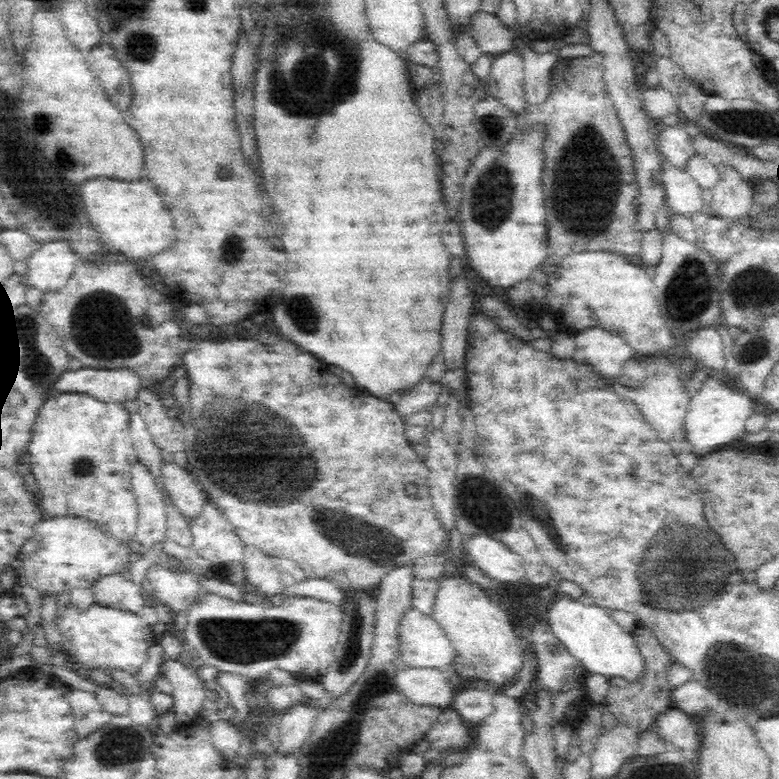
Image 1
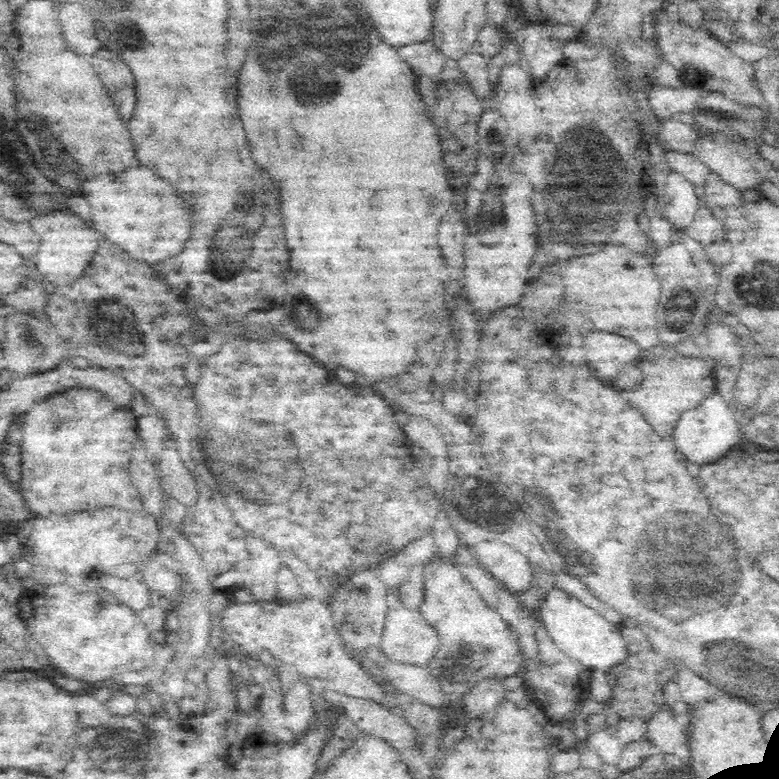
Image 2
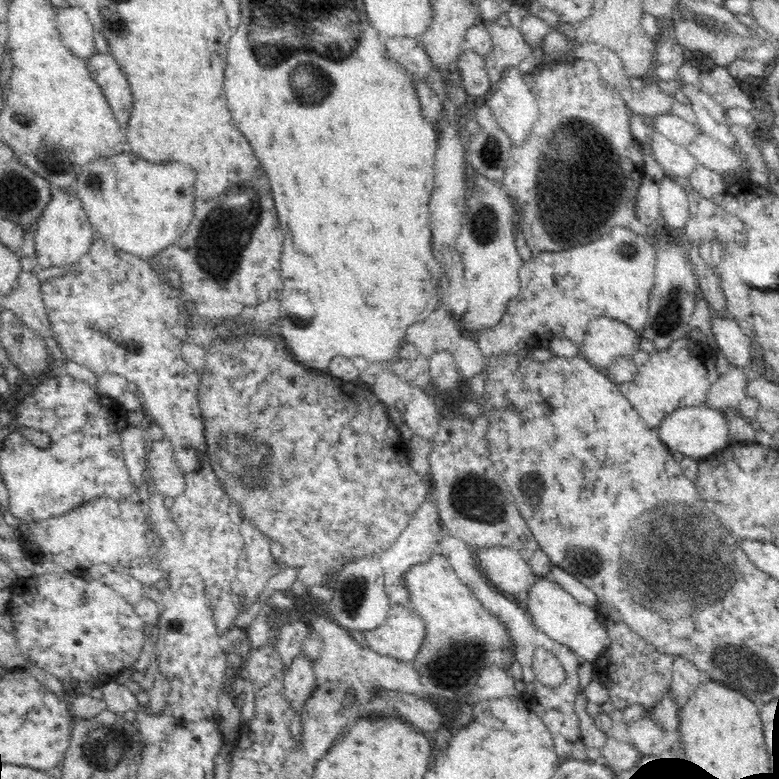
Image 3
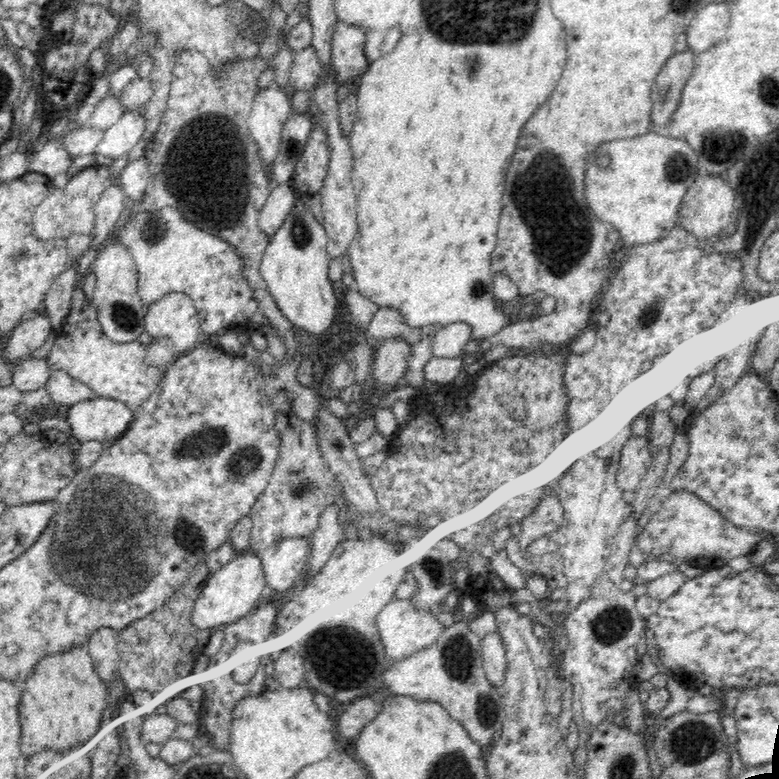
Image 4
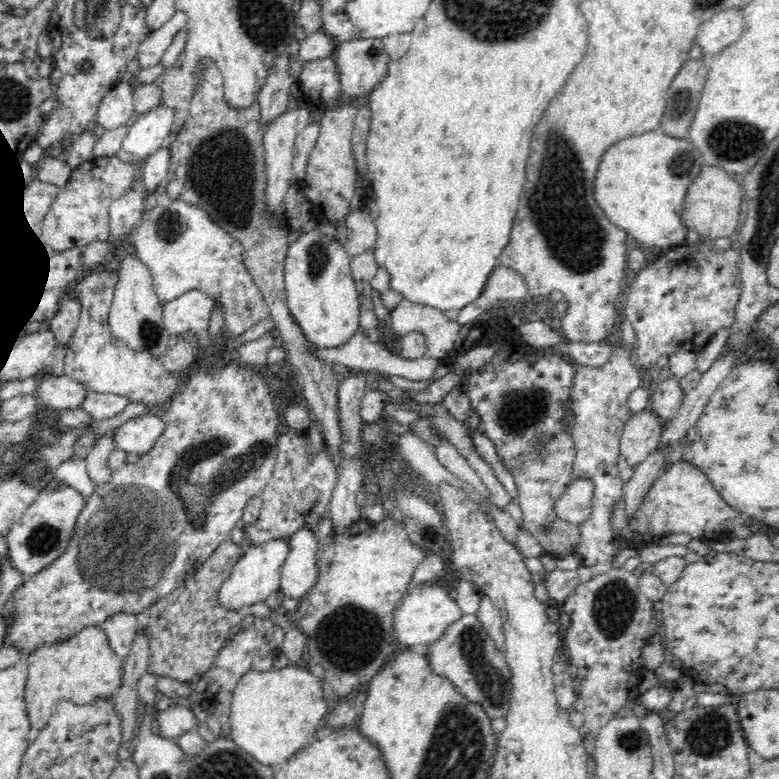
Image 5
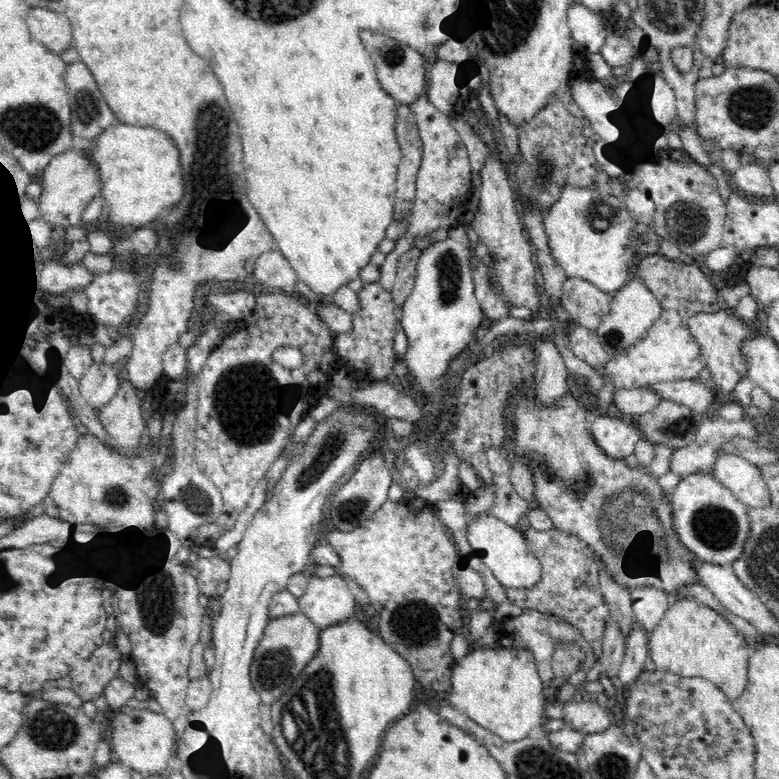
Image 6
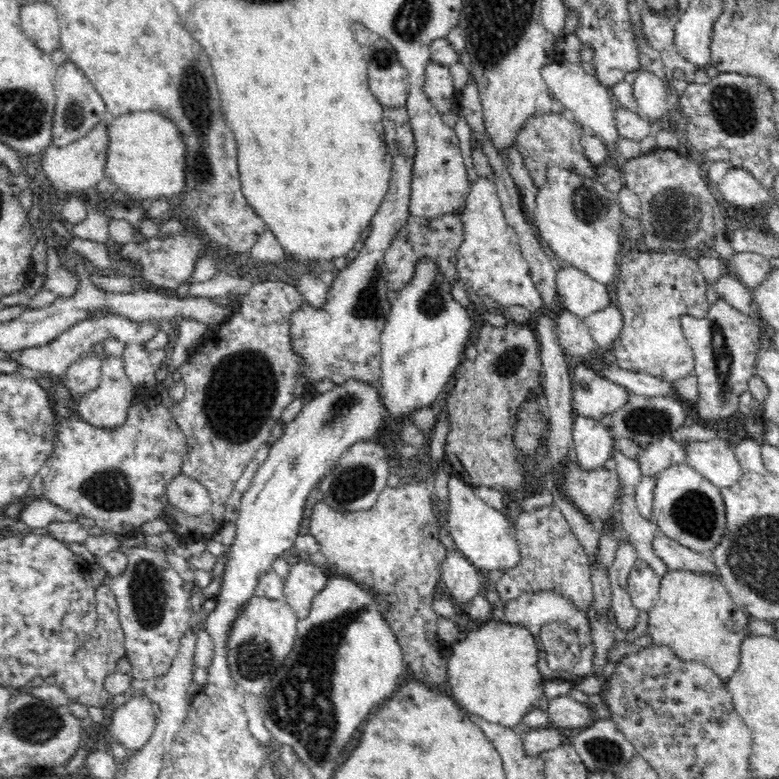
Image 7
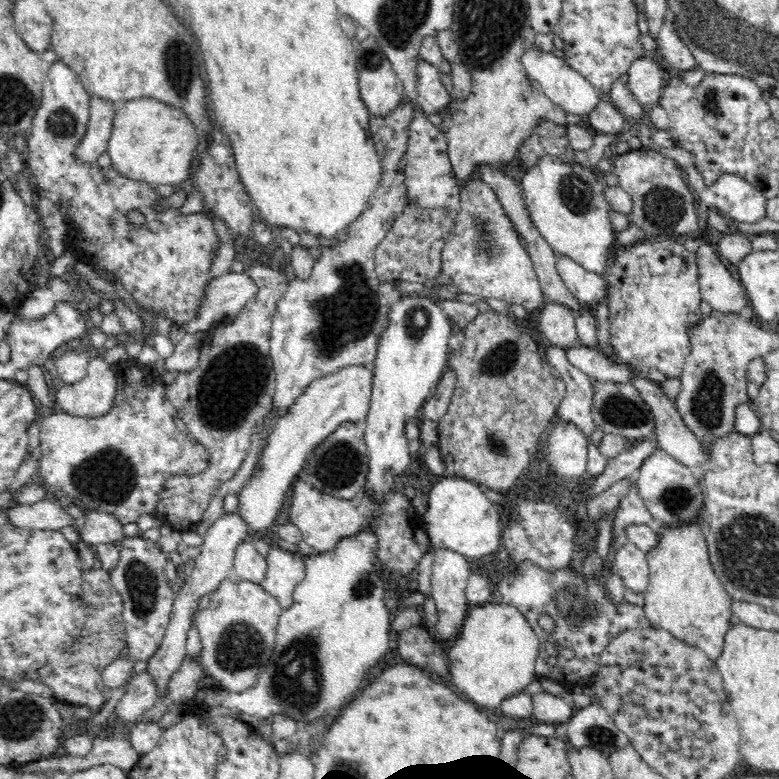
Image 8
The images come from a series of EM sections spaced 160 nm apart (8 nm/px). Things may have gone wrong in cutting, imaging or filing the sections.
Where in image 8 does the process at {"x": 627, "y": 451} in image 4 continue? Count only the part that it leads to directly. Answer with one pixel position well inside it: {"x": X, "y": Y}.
{"x": 92, "y": 398}

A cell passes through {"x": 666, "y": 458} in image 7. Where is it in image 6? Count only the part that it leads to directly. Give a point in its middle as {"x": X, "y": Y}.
{"x": 699, "y": 457}

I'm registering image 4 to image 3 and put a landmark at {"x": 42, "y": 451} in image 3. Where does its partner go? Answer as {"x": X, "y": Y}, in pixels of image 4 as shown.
{"x": 744, "y": 464}

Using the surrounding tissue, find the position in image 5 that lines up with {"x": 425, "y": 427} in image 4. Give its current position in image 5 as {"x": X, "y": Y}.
{"x": 428, "y": 432}

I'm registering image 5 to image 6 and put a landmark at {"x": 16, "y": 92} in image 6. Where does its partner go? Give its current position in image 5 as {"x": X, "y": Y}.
{"x": 762, "y": 92}

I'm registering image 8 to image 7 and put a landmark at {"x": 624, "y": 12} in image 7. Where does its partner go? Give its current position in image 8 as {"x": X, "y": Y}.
{"x": 624, "y": 12}

